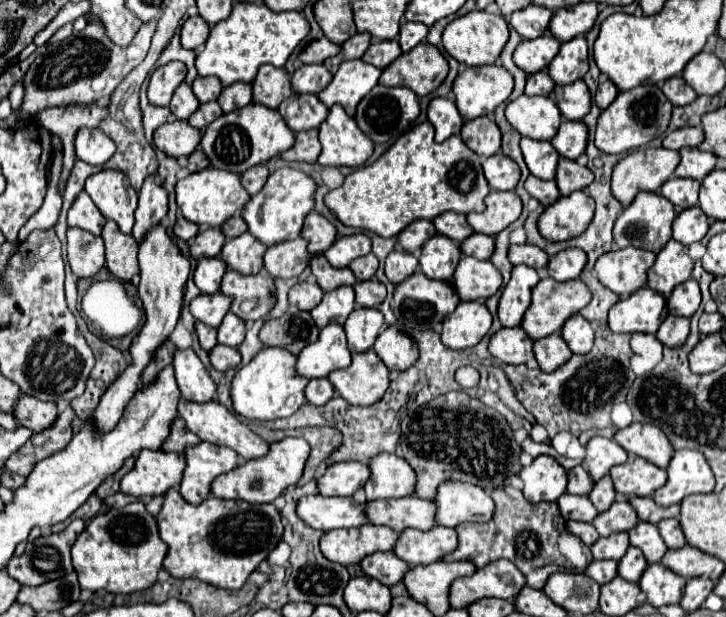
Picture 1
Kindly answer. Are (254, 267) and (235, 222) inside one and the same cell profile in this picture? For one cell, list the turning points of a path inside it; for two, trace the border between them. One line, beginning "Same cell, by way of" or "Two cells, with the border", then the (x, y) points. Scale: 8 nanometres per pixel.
Two cells, with the border (226, 239), (237, 238), (237, 236), (242, 236), (245, 232), (248, 231)

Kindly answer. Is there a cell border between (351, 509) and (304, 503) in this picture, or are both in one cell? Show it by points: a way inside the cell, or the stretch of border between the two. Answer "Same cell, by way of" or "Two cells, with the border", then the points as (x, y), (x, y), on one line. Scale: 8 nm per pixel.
Same cell, by way of (328, 514)

